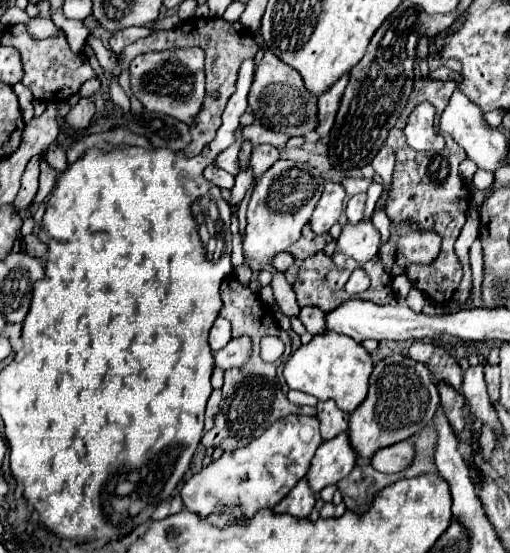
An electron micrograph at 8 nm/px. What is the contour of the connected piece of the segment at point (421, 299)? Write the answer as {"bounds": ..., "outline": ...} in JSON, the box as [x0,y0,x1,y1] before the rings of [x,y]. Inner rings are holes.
{"bounds":[405,288,428,312],"outline":[[[412,288],[407,297],[405,298],[408,306],[414,311],[414,312],[421,312],[422,308],[424,306],[424,304],[427,302],[428,298],[426,297],[426,295],[415,289]]]}

